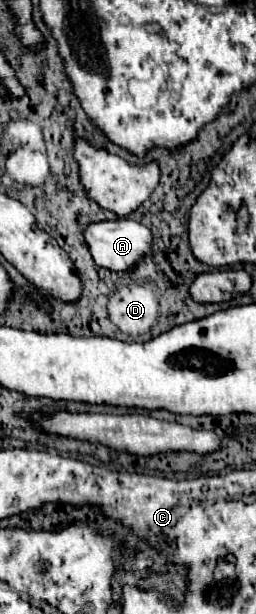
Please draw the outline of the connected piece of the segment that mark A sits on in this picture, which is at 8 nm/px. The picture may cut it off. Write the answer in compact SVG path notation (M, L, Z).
M115 219L115 221L101 221L91 223L85 231L85 241L91 249L91 255L99 267L111 271L133 271L137 263L151 253L151 239L153 233L143 223L131 219Z

